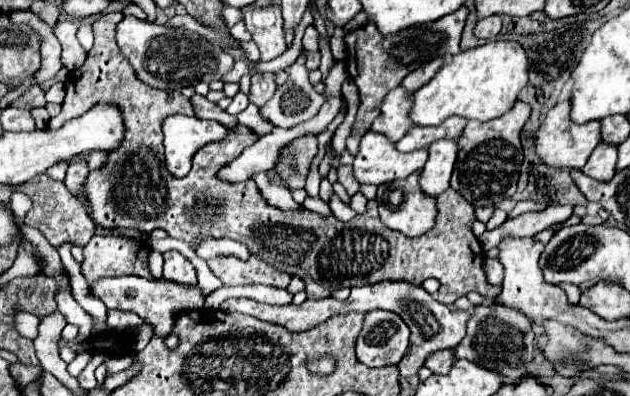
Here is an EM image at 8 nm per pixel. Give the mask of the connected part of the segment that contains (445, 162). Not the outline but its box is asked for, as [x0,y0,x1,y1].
[420,140,458,196]

